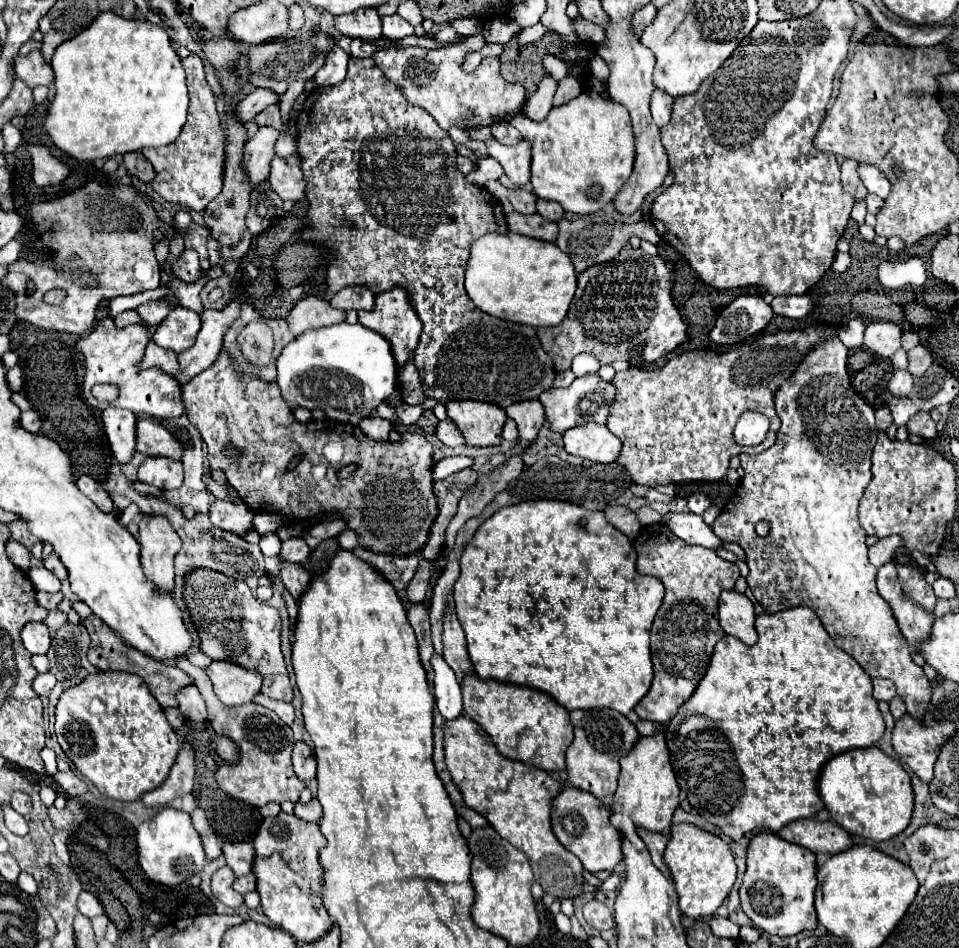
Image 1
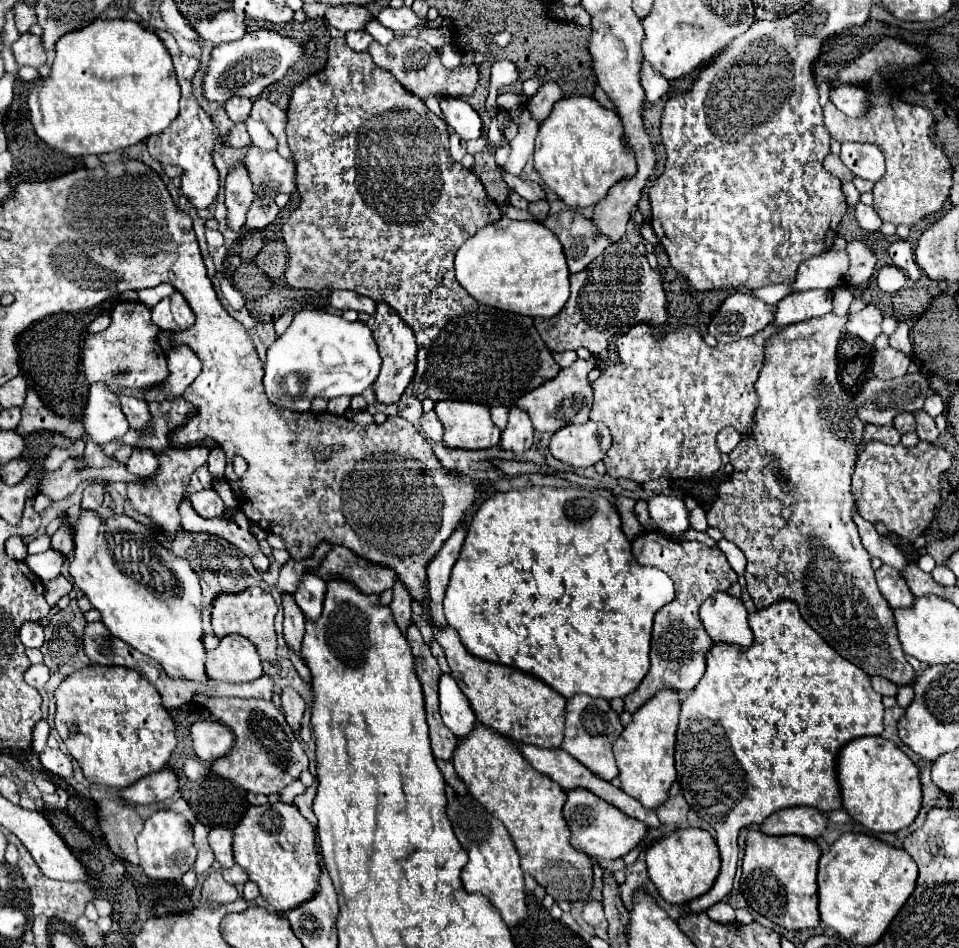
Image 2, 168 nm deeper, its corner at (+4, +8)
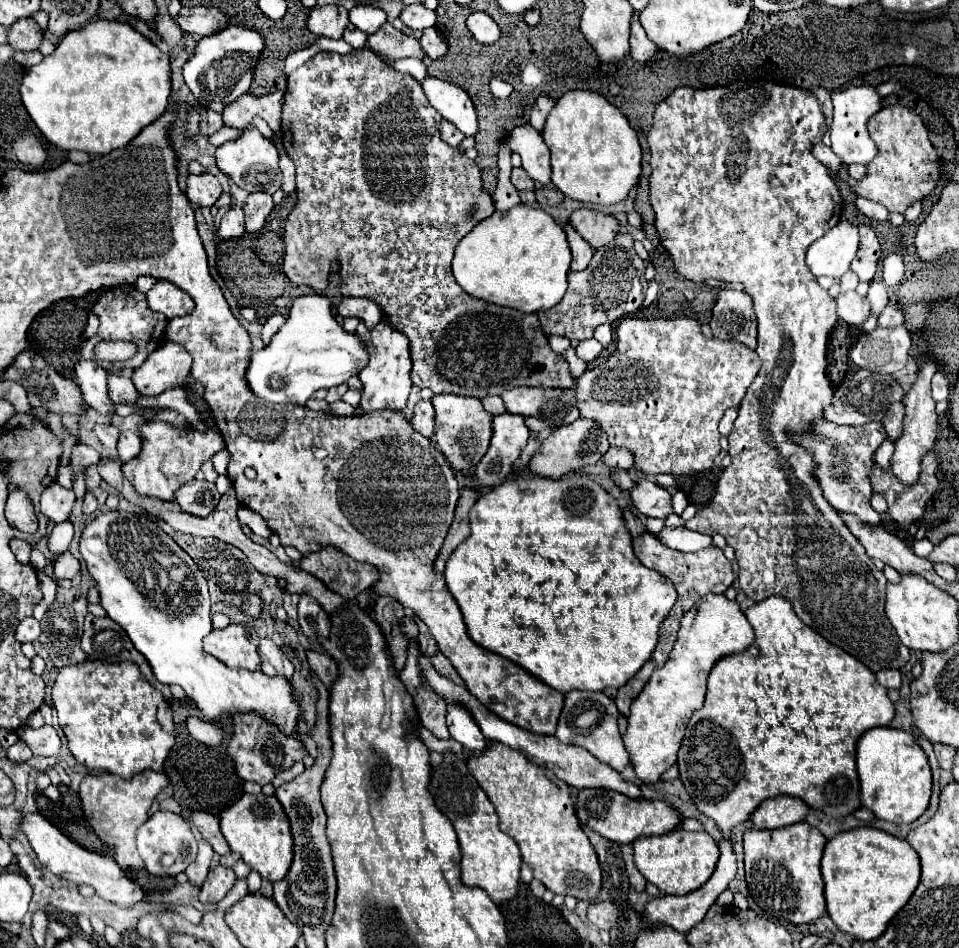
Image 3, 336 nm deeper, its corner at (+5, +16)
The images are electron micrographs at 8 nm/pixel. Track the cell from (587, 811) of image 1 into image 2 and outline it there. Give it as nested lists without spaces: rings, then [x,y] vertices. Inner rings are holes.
[[[580,788],[568,792],[568,800],[564,804],[564,818],[572,832],[572,844],[596,860],[622,858],[648,834],[648,826],[640,824],[640,820],[632,820],[596,794]]]

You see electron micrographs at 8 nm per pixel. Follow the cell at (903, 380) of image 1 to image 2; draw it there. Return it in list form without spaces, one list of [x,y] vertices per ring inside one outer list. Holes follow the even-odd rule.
[[[886,346],[882,350],[874,350],[874,356],[872,356],[872,374],[876,378],[882,378],[882,380],[892,380],[892,378],[898,378],[898,376],[904,376],[908,366],[910,366],[910,356],[904,354],[902,350],[898,348],[892,348],[892,346]]]

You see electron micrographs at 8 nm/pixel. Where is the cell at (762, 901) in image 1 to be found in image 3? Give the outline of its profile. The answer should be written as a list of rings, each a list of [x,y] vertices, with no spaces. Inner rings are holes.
[[[807,822],[777,830],[747,830],[743,834],[745,878],[757,906],[769,916],[793,924],[809,924],[821,918],[825,914],[825,898],[819,862],[825,842],[825,836]]]

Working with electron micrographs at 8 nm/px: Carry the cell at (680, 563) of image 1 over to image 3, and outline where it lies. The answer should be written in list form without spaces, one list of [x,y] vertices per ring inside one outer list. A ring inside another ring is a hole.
[[[645,532],[643,536],[633,538],[633,550],[635,550],[635,556],[637,556],[647,568],[653,568],[653,570],[661,572],[663,576],[667,576],[667,578],[675,584],[679,596],[677,596],[677,602],[673,604],[671,612],[665,616],[665,620],[663,620],[661,626],[659,626],[659,642],[657,642],[657,648],[655,648],[653,656],[647,660],[647,664],[645,664],[645,666],[643,666],[643,668],[641,668],[641,670],[639,670],[627,684],[625,684],[625,686],[619,688],[619,694],[617,694],[615,702],[617,702],[619,712],[625,714],[625,716],[629,714],[629,706],[631,706],[631,702],[637,698],[637,694],[639,694],[639,692],[643,690],[643,686],[647,684],[649,676],[651,676],[657,668],[661,668],[661,666],[667,662],[667,658],[669,658],[669,654],[671,654],[671,648],[675,646],[675,640],[677,640],[677,632],[679,632],[679,624],[681,624],[681,616],[683,616],[683,614],[685,614],[685,612],[687,612],[687,610],[689,610],[701,596],[705,596],[707,592],[723,594],[723,592],[733,584],[733,580],[735,580],[731,562],[725,558],[723,550],[721,550],[719,546],[715,546],[715,544],[711,544],[711,546],[699,550],[699,552],[687,554],[687,552],[671,550],[669,546],[661,544],[653,534]]]

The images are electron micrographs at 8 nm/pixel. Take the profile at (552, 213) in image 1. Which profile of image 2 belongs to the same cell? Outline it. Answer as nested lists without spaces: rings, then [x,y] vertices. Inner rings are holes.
[[[504,172],[504,180],[508,184],[510,190],[514,190],[516,194],[520,194],[522,198],[526,198],[528,202],[536,202],[536,200],[542,200],[546,198],[544,190],[536,184],[536,182],[528,182],[528,180],[522,180],[518,176],[512,176],[508,172]]]

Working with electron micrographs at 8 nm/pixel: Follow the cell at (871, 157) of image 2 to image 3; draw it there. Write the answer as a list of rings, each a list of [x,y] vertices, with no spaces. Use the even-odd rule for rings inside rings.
[[[851,86],[847,90],[831,90],[833,98],[833,122],[831,122],[831,148],[843,160],[843,164],[869,164],[877,156],[875,142],[869,138],[865,122],[881,110],[883,96],[875,86]]]

